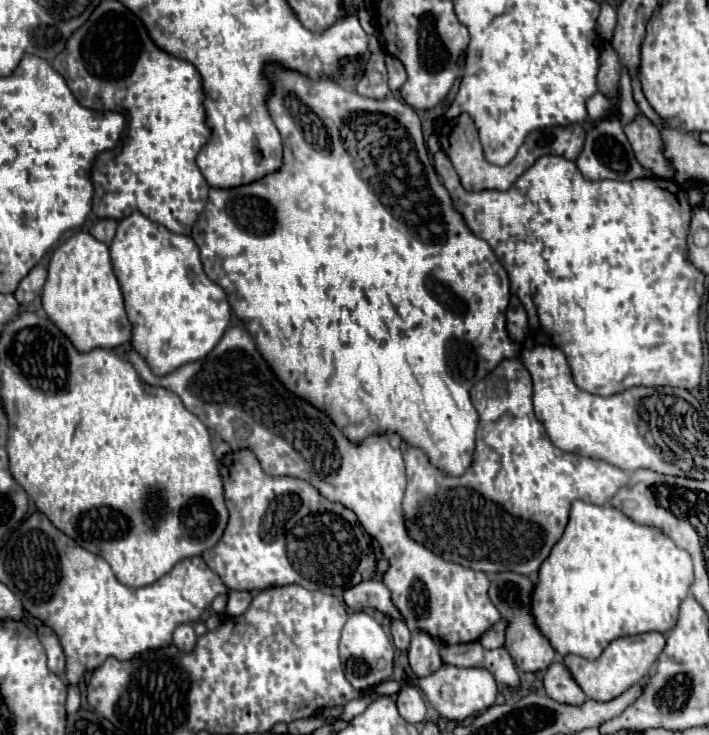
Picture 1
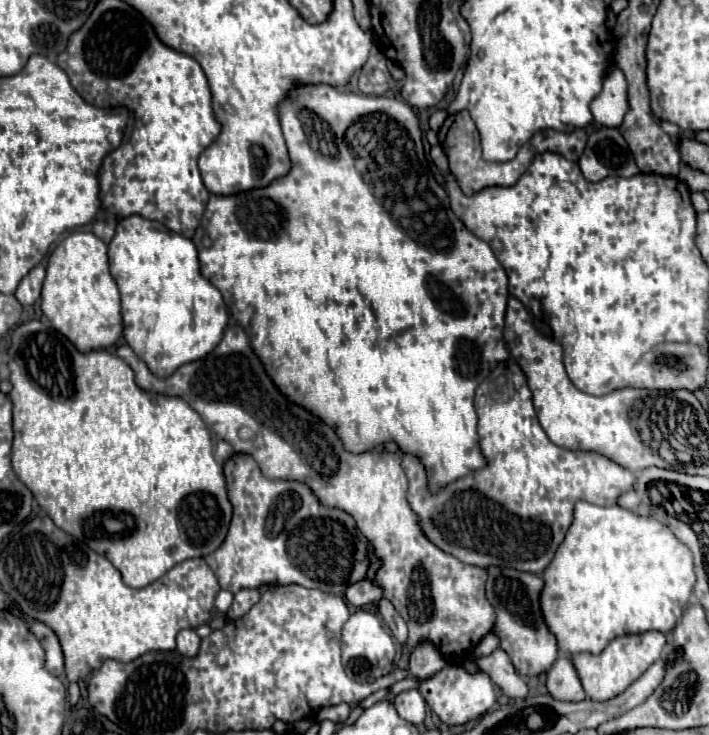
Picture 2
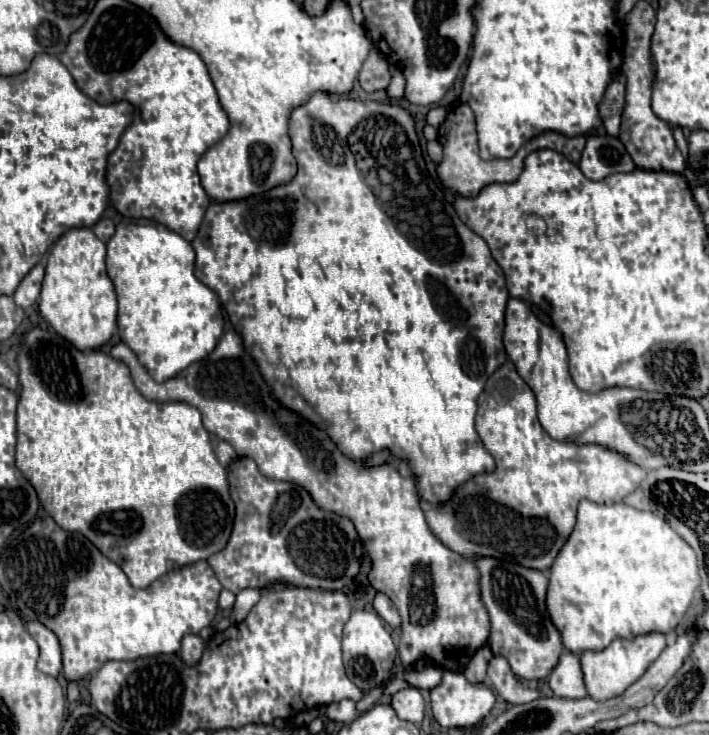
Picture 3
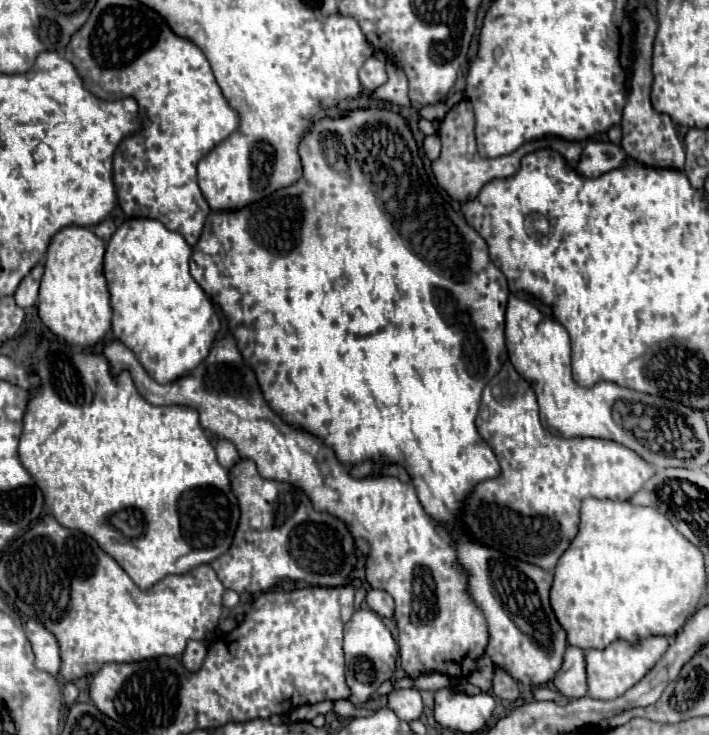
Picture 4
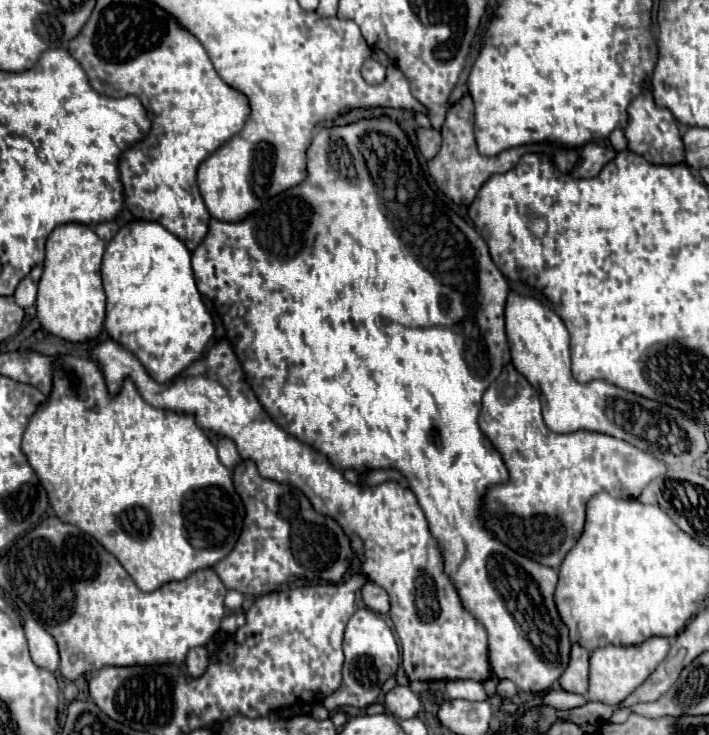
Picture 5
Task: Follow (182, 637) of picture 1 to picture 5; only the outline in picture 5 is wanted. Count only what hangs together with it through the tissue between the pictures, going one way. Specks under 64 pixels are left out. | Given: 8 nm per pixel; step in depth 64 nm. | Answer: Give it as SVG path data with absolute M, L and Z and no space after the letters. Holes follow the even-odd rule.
M196 646L196 648L190 648L188 656L186 656L186 672L192 676L192 678L198 678L204 670L206 670L206 664L208 664L208 648L206 646Z

